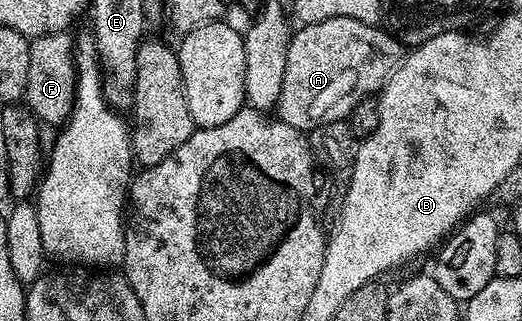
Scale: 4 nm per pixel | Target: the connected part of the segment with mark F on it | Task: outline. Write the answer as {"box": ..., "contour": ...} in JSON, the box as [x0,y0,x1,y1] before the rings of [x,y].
{"box":[23,31,76,126],"contour":[[[71,31],[37,36],[30,43],[30,75],[26,78],[23,103],[41,124],[62,126],[67,122],[76,97],[76,57]]]}

